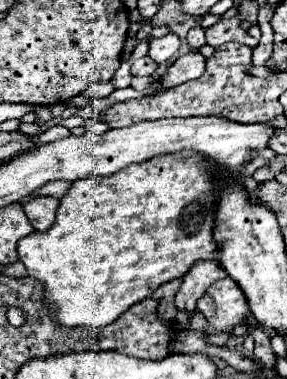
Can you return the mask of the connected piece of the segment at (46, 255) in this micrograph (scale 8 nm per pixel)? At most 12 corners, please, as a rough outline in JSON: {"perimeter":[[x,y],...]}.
{"perimeter":[[199,152],[75,180],[19,242],[61,326],[215,260]]}

